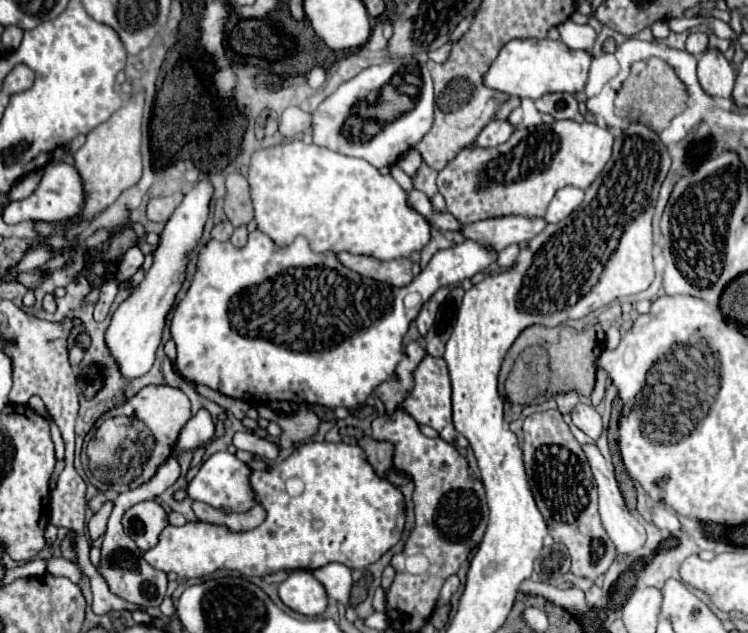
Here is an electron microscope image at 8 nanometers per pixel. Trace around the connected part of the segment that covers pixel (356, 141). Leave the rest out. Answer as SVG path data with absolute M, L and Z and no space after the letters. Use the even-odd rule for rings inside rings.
M392 58L392 60L386 60L386 62L382 62L382 64L374 64L374 66L368 66L368 68L364 68L364 70L362 70L362 72L360 72L360 74L356 74L356 76L354 76L354 78L352 78L352 80L348 80L348 82L344 82L344 84L342 84L342 86L340 86L340 88L338 88L338 90L336 90L336 92L334 92L334 94L330 94L330 96L328 96L328 98L326 98L326 100L324 100L324 102L322 102L322 104L320 104L320 106L318 106L318 108L316 108L316 112L314 112L314 114L312 114L312 128L314 128L314 144L318 144L318 146L322 146L322 148L328 148L328 150L334 150L334 152L338 152L338 154L346 154L346 156L354 156L354 158L362 158L362 160L366 160L366 162L370 162L370 164L372 164L372 166L374 166L374 168L382 168L382 166L392 166L392 164L396 164L396 160L398 160L398 158L400 158L400 156L402 156L402 154L404 154L404 152L408 152L408 150L410 150L410 148L412 148L412 146L414 146L414 144L416 144L416 142L418 142L418 140L420 140L420 138L422 138L422 136L424 136L424 134L426 134L426 132L428 132L428 130L430 130L430 126L432 126L432 120L434 120L434 92L432 92L432 78L430 78L430 72L428 72L428 68L426 68L426 64L422 64L422 62L418 62L418 60L416 60L416 58ZM384 88L386 88L386 94L390 94L390 96L388 96L388 104L386 104L386 106L384 106L384 102L380 102L380 104L374 104L374 106L372 106L372 108L370 108L370 110L376 110L376 108L380 108L380 110L376 110L376 114L374 114L374 118L372 118L372 120L370 120L370 122L366 122L366 126L364 126L364 128L362 128L362 126L360 126L360 132L358 132L358 134L356 134L356 132L350 132L350 126L344 126L344 124L346 124L346 120L348 120L348 116L350 116L350 110L352 110L352 108L354 108L354 106L356 106L356 104L358 104L358 102L360 102L360 98L364 98L364 100L366 100L366 98L368 98L368 96L370 96L370 94L382 94L382 92L384 92Z

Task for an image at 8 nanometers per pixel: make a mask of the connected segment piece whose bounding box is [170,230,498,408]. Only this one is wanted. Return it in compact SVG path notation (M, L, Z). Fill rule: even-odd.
M256 230L250 232L244 248L210 240L200 248L192 284L170 320L170 334L176 342L176 368L182 378L194 384L204 384L224 396L246 402L286 400L326 408L356 408L376 386L394 374L402 358L402 338L422 304L438 288L456 286L484 272L496 260L498 254L494 250L464 240L462 244L436 252L412 284L394 288L348 270L338 262L334 252L312 252L306 238L296 238L290 246L276 246L272 238Z

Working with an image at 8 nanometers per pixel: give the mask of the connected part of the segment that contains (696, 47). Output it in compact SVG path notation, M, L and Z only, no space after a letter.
M692 32L686 40L686 50L694 56L700 56L708 48L708 36L704 32Z

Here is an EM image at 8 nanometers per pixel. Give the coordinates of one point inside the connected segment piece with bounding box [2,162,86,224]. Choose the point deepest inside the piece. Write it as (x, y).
(60, 196)

